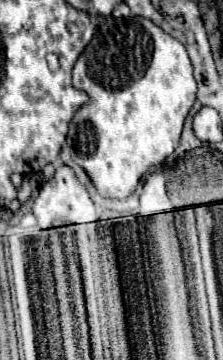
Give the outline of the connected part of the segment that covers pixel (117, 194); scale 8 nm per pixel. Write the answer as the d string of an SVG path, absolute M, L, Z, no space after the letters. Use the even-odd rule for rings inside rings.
M144 17L114 19L98 27L86 51L74 65L72 87L86 91L90 97L90 101L80 107L70 121L66 141L76 155L72 159L88 173L92 185L102 197L120 201L136 189L142 175L148 173L150 167L164 163L164 159L174 153L184 119L196 99L196 79L192 75L192 63L186 47Z

